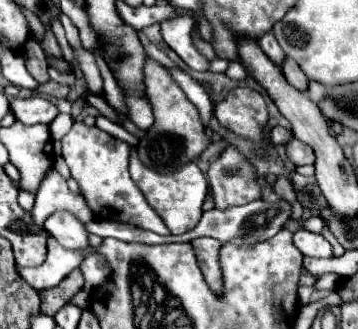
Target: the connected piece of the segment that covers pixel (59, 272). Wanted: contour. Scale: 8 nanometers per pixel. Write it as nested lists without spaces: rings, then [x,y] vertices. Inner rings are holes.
[[[53,237],[47,239],[47,260],[35,268],[21,268],[19,274],[35,290],[45,290],[57,286],[73,268],[83,260],[83,252],[73,252],[60,246]]]

